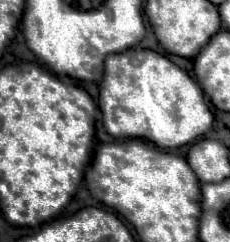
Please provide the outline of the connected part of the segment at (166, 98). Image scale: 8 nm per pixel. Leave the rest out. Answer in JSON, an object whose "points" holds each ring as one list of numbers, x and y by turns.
{"points":[[139,46,105,58,99,108,103,112,103,126,111,136,141,138,163,150,193,142,209,132,213,124,213,114,205,104,199,84,167,56]]}

